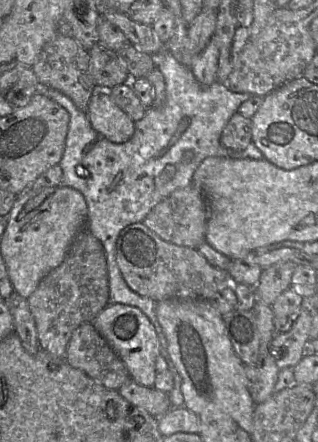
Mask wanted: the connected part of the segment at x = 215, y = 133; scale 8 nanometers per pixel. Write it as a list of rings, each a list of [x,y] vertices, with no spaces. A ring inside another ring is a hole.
[[[167,50],[151,55],[156,69],[164,76],[166,84],[167,101],[162,108],[150,107],[146,109],[145,116],[134,123],[134,134],[126,142],[113,143],[101,137],[91,126],[85,111],[76,107],[70,98],[64,94],[38,83],[38,91],[44,96],[56,102],[69,113],[69,128],[65,141],[65,149],[59,166],[62,169],[61,186],[72,187],[78,190],[85,198],[88,214],[87,228],[102,243],[106,254],[109,277],[109,304],[124,304],[140,309],[153,324],[160,341],[160,355],[168,364],[174,387],[169,393],[173,407],[183,407],[184,397],[181,392],[181,377],[169,358],[167,341],[156,314],[156,301],[132,291],[125,282],[116,262],[116,241],[120,232],[127,226],[143,222],[148,213],[162,200],[170,196],[174,191],[192,184],[194,172],[208,157],[225,157],[231,159],[265,159],[262,152],[251,142],[243,151],[227,149],[220,143],[221,134],[230,118],[238,112],[240,105],[252,95],[249,93],[234,93],[225,84],[216,82],[205,86],[200,84],[190,68],[182,65]],[[192,150],[194,159],[189,163],[182,163],[182,155],[185,151]]]

